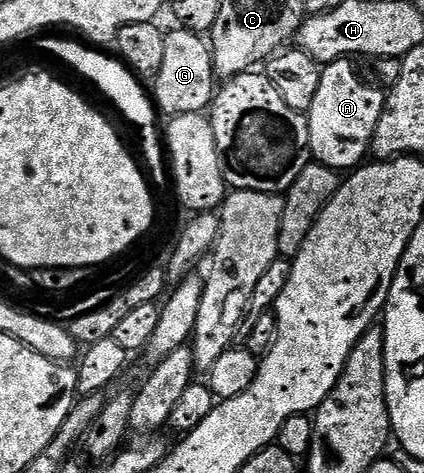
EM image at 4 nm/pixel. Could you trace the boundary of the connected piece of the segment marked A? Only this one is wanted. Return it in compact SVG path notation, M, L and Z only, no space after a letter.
M350 59L335 60L321 74L321 86L313 106L305 113L309 126L311 155L318 163L336 170L354 170L368 159L371 139L383 113L384 89L374 88L359 77Z

